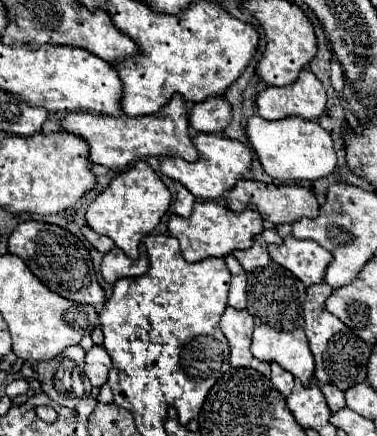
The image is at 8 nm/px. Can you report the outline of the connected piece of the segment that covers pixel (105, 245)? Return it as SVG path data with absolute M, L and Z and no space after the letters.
M87 225L81 227L81 233L83 237L93 245L93 249L97 249L99 253L107 253L115 243L109 239L109 237L103 237L103 235L97 235L93 229L89 229Z

